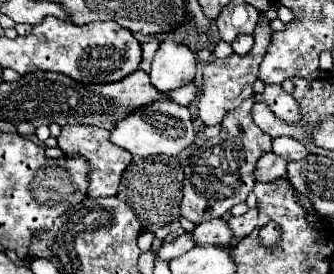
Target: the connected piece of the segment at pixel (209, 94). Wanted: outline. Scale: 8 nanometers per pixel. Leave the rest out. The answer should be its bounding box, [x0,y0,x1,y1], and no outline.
[198,19,272,125]

